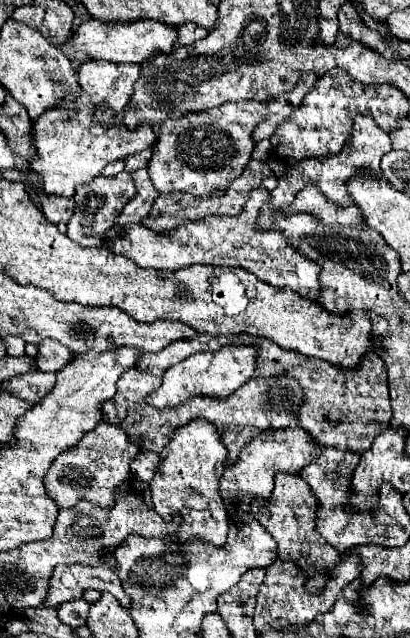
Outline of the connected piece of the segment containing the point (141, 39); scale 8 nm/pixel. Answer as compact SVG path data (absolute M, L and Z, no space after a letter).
M89 18L77 26L75 36L71 38L71 48L89 58L101 58L101 60L109 60L117 64L121 62L141 64L153 54L153 50L173 52L175 38L177 38L175 26L167 26L157 20L137 20L129 24L105 24L105 22Z

